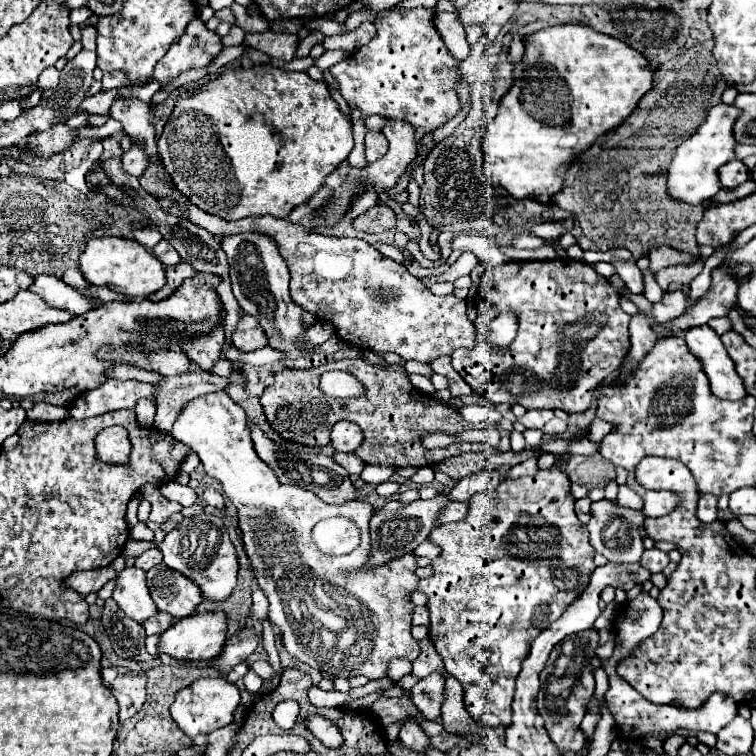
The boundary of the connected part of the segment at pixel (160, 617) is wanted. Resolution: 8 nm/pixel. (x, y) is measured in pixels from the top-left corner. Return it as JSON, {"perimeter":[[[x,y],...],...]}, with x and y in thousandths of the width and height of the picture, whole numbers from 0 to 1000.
{"perimeter":[[[208,810],[208,815],[200,815],[197,820],[189,820],[187,825],[189,825],[194,841],[216,839],[229,825],[229,817],[224,812],[218,812],[218,810]]]}

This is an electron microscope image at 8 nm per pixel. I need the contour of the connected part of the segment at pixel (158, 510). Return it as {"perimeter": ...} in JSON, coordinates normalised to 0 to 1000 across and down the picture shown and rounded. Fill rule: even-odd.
{"perimeter":[[[192,640],[192,646],[187,646],[187,659],[197,661],[200,669],[202,669],[200,683],[197,683],[200,690],[216,693],[216,690],[221,690],[221,685],[224,685],[226,680],[239,677],[239,667],[221,661],[221,659],[210,651],[210,643],[208,643],[208,640]]]}

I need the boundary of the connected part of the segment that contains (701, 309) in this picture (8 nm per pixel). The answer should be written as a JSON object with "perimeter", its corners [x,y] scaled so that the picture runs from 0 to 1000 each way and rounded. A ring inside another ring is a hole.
{"perimeter":[[[946,354],[943,357],[943,373],[935,384],[935,389],[922,397],[903,418],[898,418],[896,423],[888,423],[885,429],[866,429],[864,439],[869,442],[869,447],[877,444],[893,444],[898,437],[906,439],[911,434],[935,429],[940,421],[948,418],[962,418],[964,407],[972,402],[975,397],[975,368],[967,365],[964,357],[959,354]]]}

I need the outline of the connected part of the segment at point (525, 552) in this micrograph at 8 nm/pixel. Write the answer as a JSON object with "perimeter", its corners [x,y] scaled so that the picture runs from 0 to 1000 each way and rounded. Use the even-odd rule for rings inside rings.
{"perimeter":[[[750,601],[739,603],[726,622],[710,622],[705,630],[692,630],[684,635],[665,635],[655,648],[628,653],[620,661],[620,677],[612,688],[599,693],[586,693],[575,698],[567,709],[586,728],[583,735],[570,743],[575,759],[554,770],[557,783],[562,783],[567,791],[565,796],[565,804],[570,810],[567,844],[575,860],[583,865],[589,876],[589,886],[610,902],[615,913],[615,937],[626,952],[634,952],[636,944],[642,942],[652,942],[663,950],[665,960],[673,958],[679,905],[684,889],[689,886],[689,876],[700,865],[700,852],[713,841],[718,828],[726,828],[731,820],[737,820],[747,810],[747,804],[774,780],[774,772],[779,772],[779,757],[784,757],[787,751],[784,749],[787,728],[779,720],[779,704],[766,690],[758,675],[761,659],[755,653],[755,635],[747,619],[742,619],[742,611],[747,606]],[[705,698],[734,701],[737,712],[731,722],[713,722],[713,709],[710,709],[713,701]],[[671,720],[681,720],[681,722],[689,720],[689,728],[681,730]]]}

